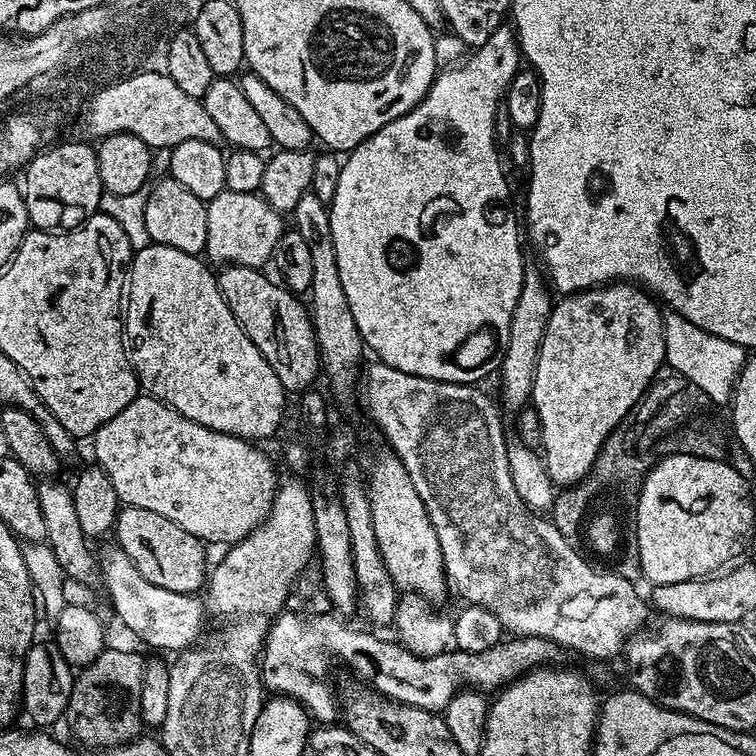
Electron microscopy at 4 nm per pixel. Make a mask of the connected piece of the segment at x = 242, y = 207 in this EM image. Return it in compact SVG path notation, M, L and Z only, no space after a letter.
M225 190L207 201L207 206L204 252L213 265L220 266L227 262L260 270L265 267L263 264L267 260L269 263L273 259L278 238L282 238L286 230L286 220L264 200L263 196L255 192Z

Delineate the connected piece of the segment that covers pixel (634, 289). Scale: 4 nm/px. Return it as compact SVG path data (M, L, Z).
M613 282L586 292L573 292L555 301L542 338L530 397L530 407L540 419L540 448L545 468L554 485L576 486L584 475L591 473L607 436L639 403L656 371L665 364L664 312L643 287Z

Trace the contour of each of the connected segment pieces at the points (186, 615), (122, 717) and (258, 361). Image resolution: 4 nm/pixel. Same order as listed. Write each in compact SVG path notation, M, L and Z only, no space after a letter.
M112 542L103 553L98 556L98 568L104 572L104 580L108 583L108 596L112 599L112 608L120 615L120 620L137 636L140 640L145 640L152 648L165 648L171 654L180 654L184 649L193 647L200 639L200 631L204 628L204 612L206 613L206 604L199 595L196 594L178 594L174 590L166 590L162 586L154 586L142 574L138 574L138 566L122 550L119 544Z
M106 648L73 679L65 723L84 744L103 750L137 739L144 728L141 718L142 678L147 664L145 656L130 650Z
M151 242L133 255L126 288L126 313L124 316L124 332L127 341L130 343L132 368L136 372L139 387L147 395L155 396L156 399L170 405L173 412L180 412L186 418L190 418L207 428L213 428L231 436L241 436L243 440L264 442L260 440L274 435L279 430L280 419L284 416L284 399L286 399L286 393L280 381L280 373L272 369L269 357L262 351L261 345L242 331L240 323L234 318L234 314L226 302L226 298L222 298L222 290L218 286L214 272L211 272L213 269L203 259L201 259L202 261L200 259L199 255L191 256L182 250L174 250L174 246L162 246L161 244Z

